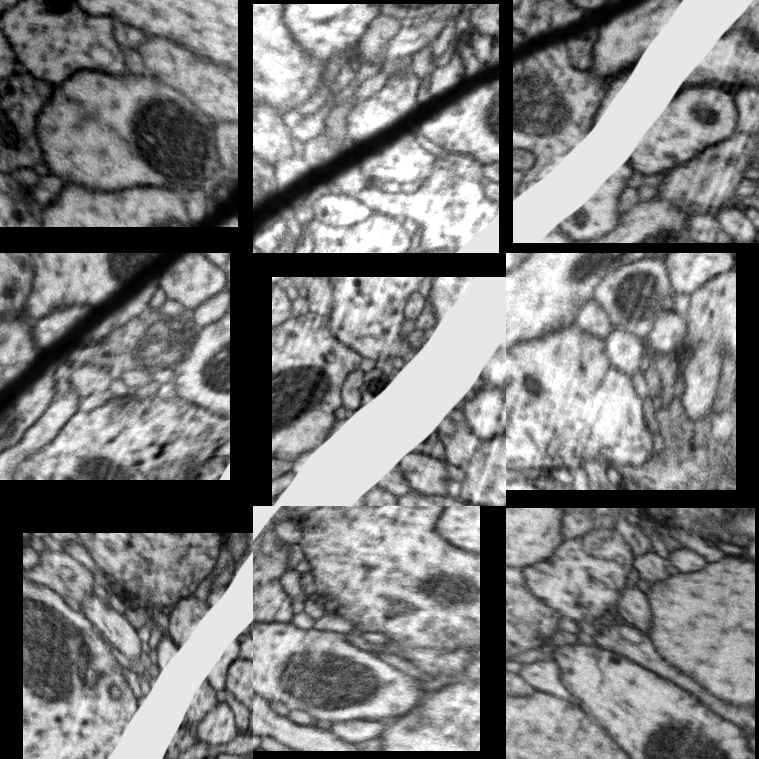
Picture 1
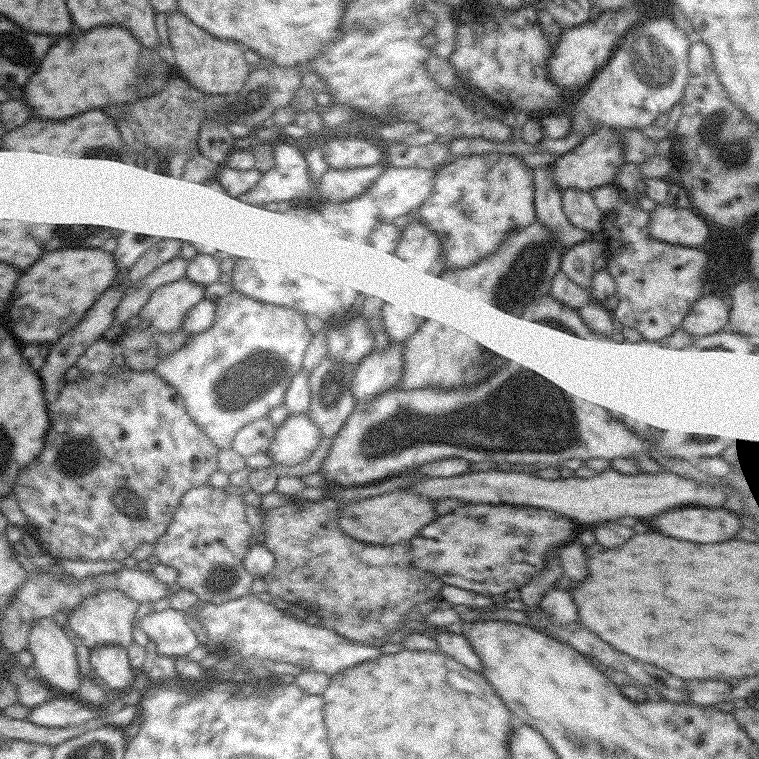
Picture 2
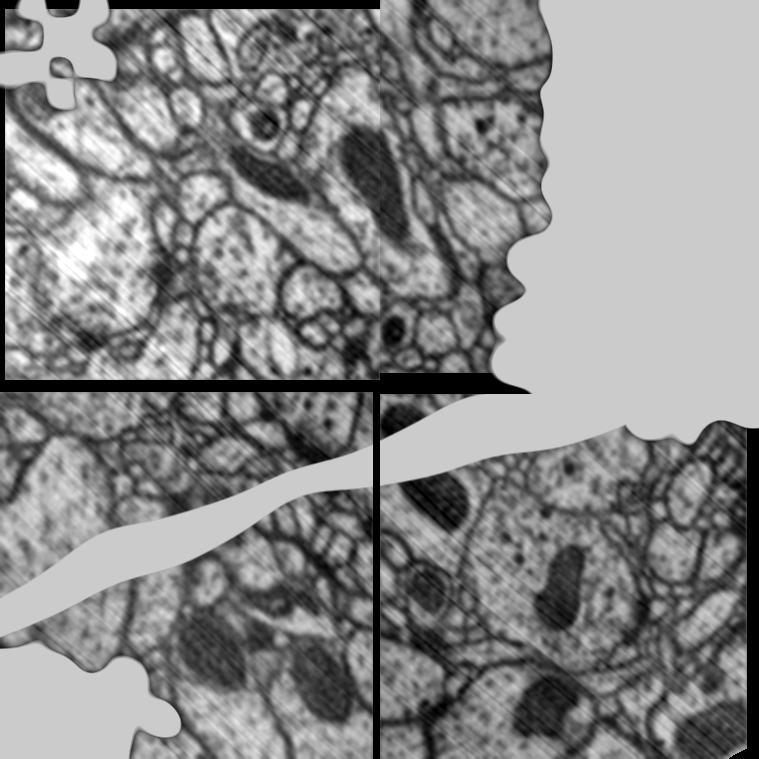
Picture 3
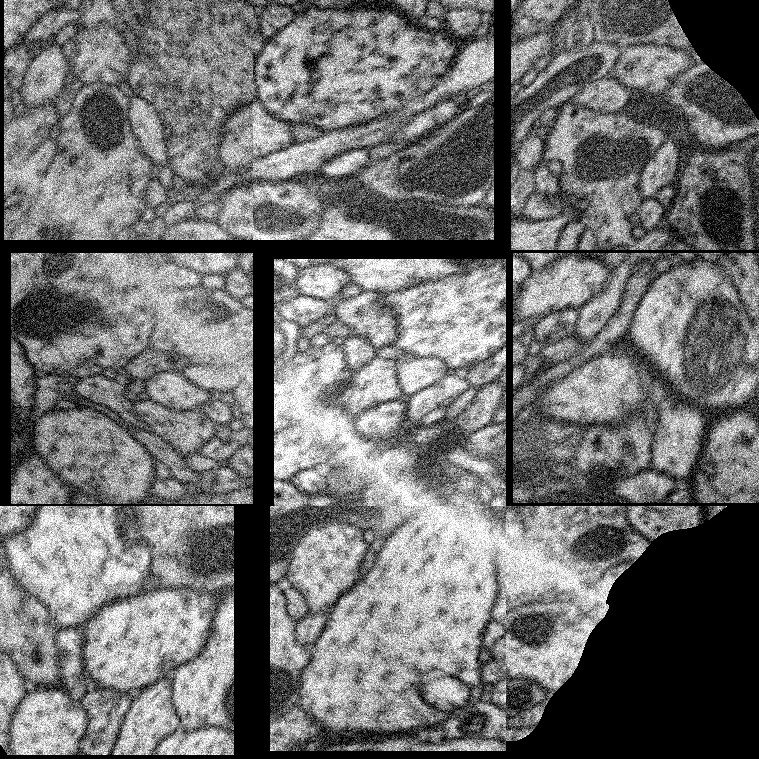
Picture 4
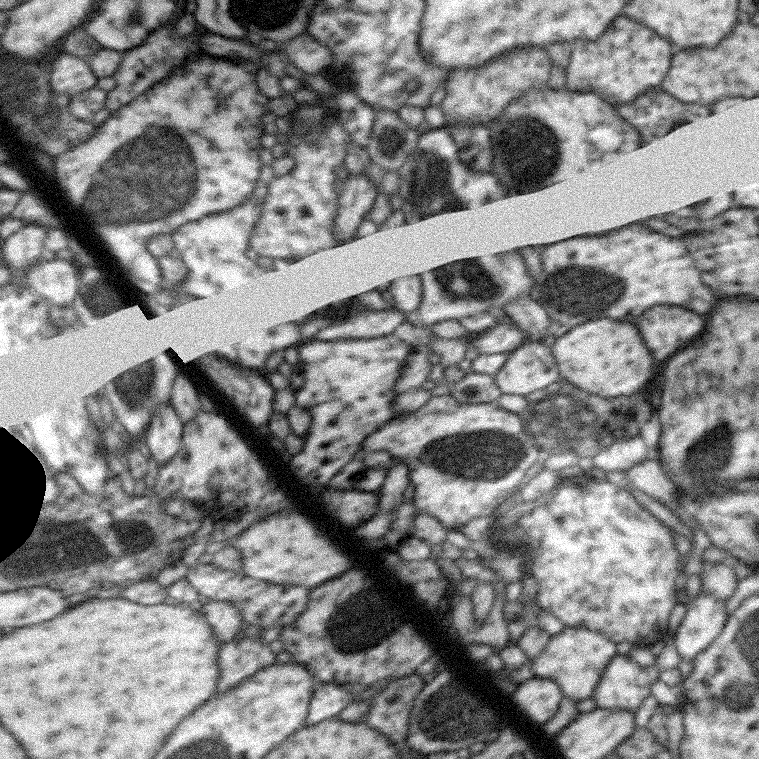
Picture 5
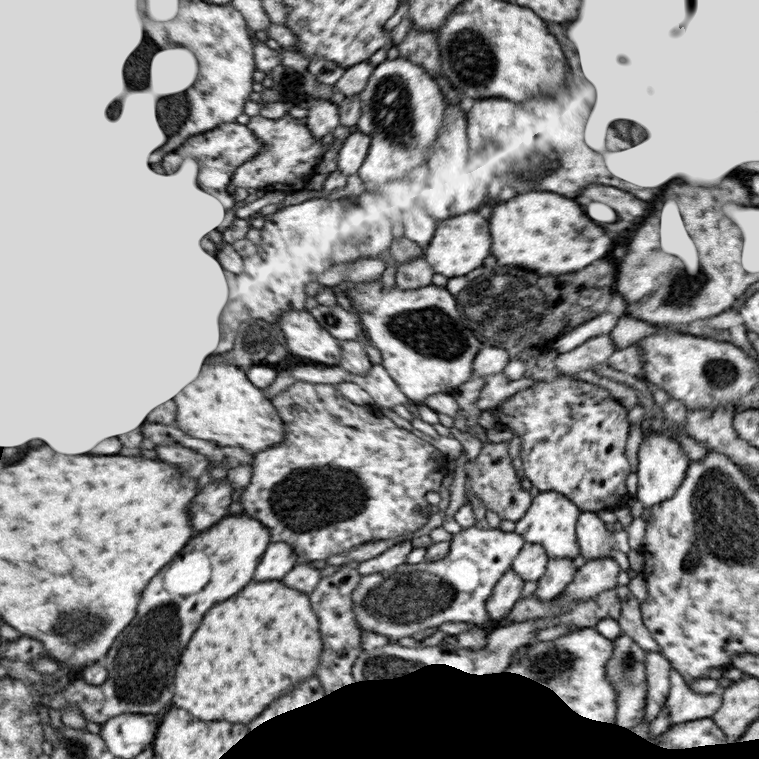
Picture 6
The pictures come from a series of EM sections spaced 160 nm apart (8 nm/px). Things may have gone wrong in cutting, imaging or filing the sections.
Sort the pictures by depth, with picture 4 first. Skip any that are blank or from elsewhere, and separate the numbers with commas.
4, 2, 3, 1, 5, 6

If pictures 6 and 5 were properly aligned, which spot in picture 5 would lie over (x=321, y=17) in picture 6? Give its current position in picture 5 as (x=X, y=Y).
(x=345, y=60)

